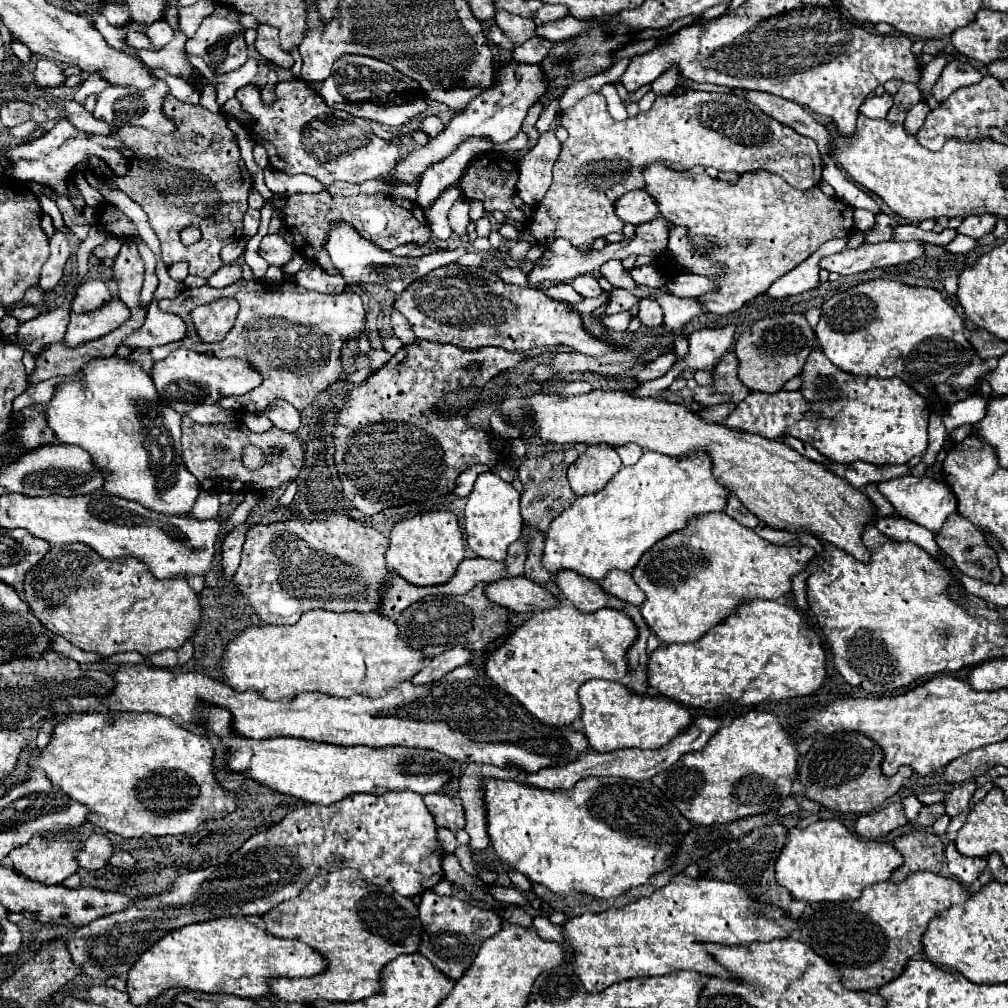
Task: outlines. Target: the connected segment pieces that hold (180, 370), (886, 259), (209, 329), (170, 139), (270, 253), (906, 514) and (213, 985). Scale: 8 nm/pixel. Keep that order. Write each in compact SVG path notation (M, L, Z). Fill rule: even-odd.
M176 349L164 361L154 363L152 379L156 383L160 399L180 413L188 413L202 403L216 405L222 397L228 395L246 395L262 383L262 375L246 359L218 359L214 355L208 357L190 349Z
M886 241L876 245L860 245L858 249L846 249L842 253L820 259L820 269L826 269L830 273L834 271L838 275L854 275L878 267L894 267L910 263L922 253L924 247L920 241L910 241L910 243Z
M220 299L212 305L196 307L192 311L192 319L200 339L204 343L216 343L226 337L228 329L232 329L236 313L238 313L236 299Z
M168 95L164 99L164 115L174 121L178 127L176 131L154 133L144 127L120 127L112 133L136 153L136 159L130 163L124 177L114 175L106 165L104 171L96 173L110 177L116 189L124 191L146 211L150 227L162 243L162 261L168 267L186 257L190 273L208 279L222 267L220 249L242 237L242 215L248 209L252 177L240 157L234 133L220 113L210 113L202 105L188 105ZM204 219L208 227L202 225ZM190 223L200 227L202 239L184 247L178 233Z
M278 233L276 235L266 235L260 243L258 249L260 257L264 257L268 261L268 265L276 265L276 267L284 267L292 255L294 255L294 247L288 245Z
M914 475L896 477L896 479L890 479L890 481L882 481L876 487L896 507L896 513L900 517L914 521L914 523L930 529L932 533L936 533L936 529L940 529L940 525L944 525L948 513L956 511L956 497L948 489L948 485L944 485L940 481L932 481L926 475L922 475L922 477L914 477Z
M226 917L220 921L204 921L200 925L186 925L184 929L176 929L176 933L168 933L162 937L148 953L144 953L136 965L128 973L128 993L134 1005L148 1005L156 997L160 997L168 989L190 989L204 993L232 993L242 999L268 999L270 985L268 981L274 977L314 977L328 969L328 961L310 945L302 941L290 941L270 935L254 927L244 919Z

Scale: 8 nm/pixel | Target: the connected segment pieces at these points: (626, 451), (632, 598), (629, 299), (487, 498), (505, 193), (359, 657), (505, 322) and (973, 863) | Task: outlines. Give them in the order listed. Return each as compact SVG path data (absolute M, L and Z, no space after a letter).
M634 443L622 445L622 447L618 447L616 451L618 451L618 455L620 455L620 459L622 459L624 465L634 465L634 463L638 461L638 457L644 453L644 449L640 449L640 447L634 445Z
M610 571L602 581L600 581L602 589L610 595L616 595L618 599L632 603L632 605L642 605L642 601L646 599L646 595L640 591L640 587L634 583L632 573L628 571Z
M614 289L612 291L612 297L610 297L610 303L608 303L608 313L618 313L618 311L628 311L632 309L634 305L638 305L638 297L632 295L630 291L624 291L624 289Z
M482 473L476 479L474 491L468 497L464 511L464 531L468 547L484 559L504 561L508 555L508 545L522 535L522 515L520 515L520 493L496 477L496 473Z
M492 149L490 153L484 153L484 155L476 157L466 167L466 173L460 179L460 193L462 193L464 199L482 201L482 205L488 213L502 211L506 217L522 221L524 213L512 203L512 197L516 195L516 183L518 183L518 163L512 161L510 157L506 157L504 153Z
M324 609L308 611L294 625L258 625L246 629L226 647L222 673L238 691L260 691L272 701L292 701L298 693L326 693L332 697L380 697L402 681L410 681L428 661L428 657L400 639L400 627L378 613L332 613Z
M452 263L414 281L396 297L394 305L410 321L414 335L432 343L452 343L462 349L502 347L512 353L526 353L540 345L566 345L584 355L612 351L610 345L584 331L580 315L570 311L566 303L552 301L530 287L514 285L514 295L508 295L508 289L512 287L482 267L458 267Z
M948 843L948 869L954 879L958 879L962 885L972 885L980 871L986 867L986 859L972 859L966 855L960 855L956 851L956 845Z

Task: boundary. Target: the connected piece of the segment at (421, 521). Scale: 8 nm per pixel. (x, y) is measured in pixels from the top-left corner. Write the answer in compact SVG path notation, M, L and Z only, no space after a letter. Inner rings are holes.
M430 511L430 513L422 513L422 515L416 515L412 519L406 519L402 523L398 523L394 529L392 529L392 535L390 535L390 547L386 551L386 565L392 573L400 575L402 579L406 579L408 583L412 585L418 585L418 587L426 587L426 585L444 585L448 583L458 565L462 563L464 559L464 535L458 527L458 519L456 515L452 515L450 511Z

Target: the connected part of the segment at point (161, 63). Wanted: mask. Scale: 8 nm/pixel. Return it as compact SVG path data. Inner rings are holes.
M176 17L168 19L168 23L174 29L174 39L159 51L144 51L138 49L138 57L148 65L148 67L164 69L170 75L176 77L188 77L188 75L196 75L196 69L190 64L185 56L185 42L184 35L180 33L178 21Z

